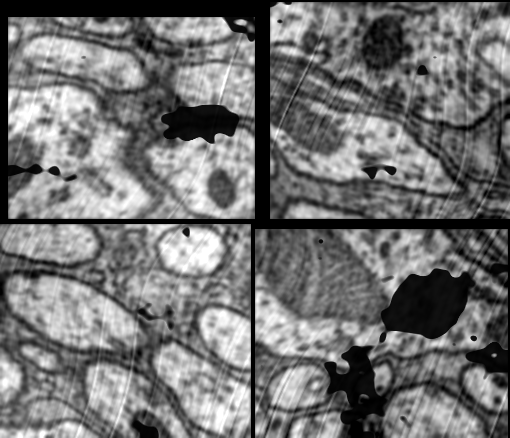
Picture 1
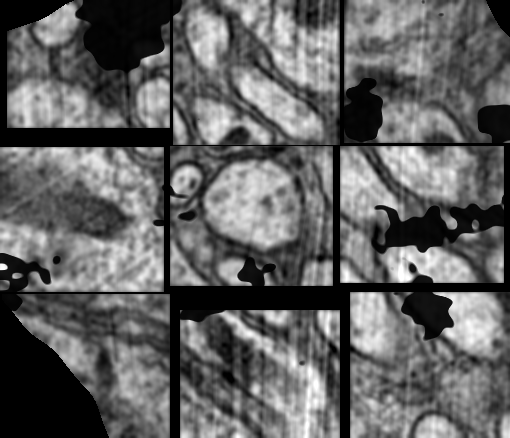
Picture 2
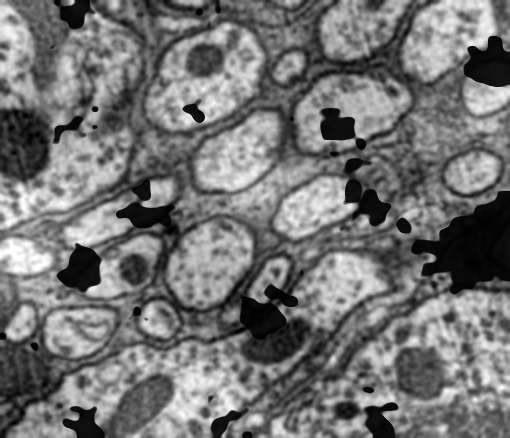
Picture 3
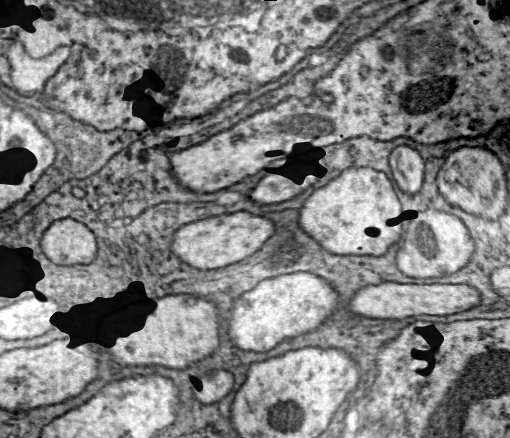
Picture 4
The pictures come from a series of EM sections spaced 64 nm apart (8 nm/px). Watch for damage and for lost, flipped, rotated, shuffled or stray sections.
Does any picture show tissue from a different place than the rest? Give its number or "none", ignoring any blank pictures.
none

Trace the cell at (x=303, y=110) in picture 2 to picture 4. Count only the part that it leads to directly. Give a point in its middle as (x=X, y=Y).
(x=396, y=301)

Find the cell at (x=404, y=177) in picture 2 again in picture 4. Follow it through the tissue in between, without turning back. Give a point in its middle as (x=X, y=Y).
(x=292, y=401)

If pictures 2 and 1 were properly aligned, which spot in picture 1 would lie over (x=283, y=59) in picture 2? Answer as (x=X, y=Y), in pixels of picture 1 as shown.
(x=52, y=97)

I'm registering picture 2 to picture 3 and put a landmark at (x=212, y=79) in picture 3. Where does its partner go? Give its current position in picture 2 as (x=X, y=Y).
(x=422, y=158)

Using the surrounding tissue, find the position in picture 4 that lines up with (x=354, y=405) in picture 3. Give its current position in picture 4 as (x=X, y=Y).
(x=228, y=58)

